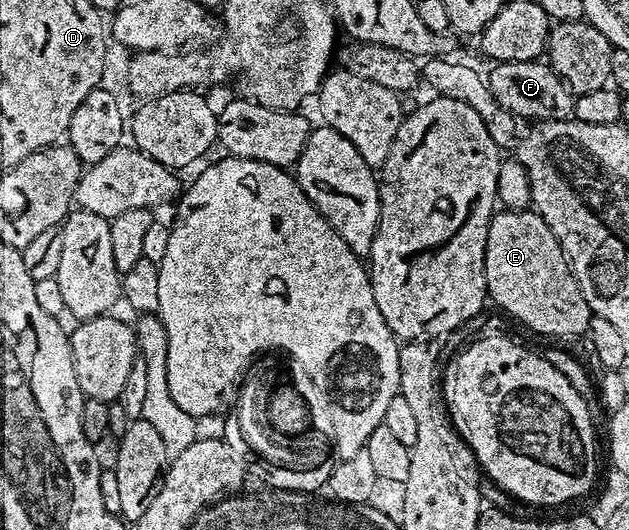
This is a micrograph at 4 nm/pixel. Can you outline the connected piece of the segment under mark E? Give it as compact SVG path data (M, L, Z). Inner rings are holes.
M504 209L504 214L496 213L491 219L485 235L483 248L483 275L487 281L490 301L496 302L507 314L512 314L519 322L524 322L539 334L556 334L563 338L566 334L588 333L593 317L589 304L571 275L567 257L555 239L555 233L545 224L545 220L526 209Z

